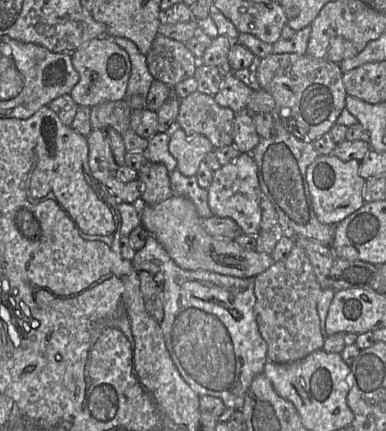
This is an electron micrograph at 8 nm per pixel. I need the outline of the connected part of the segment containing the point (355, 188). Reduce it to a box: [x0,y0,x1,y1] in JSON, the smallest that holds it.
[306,155,366,225]

